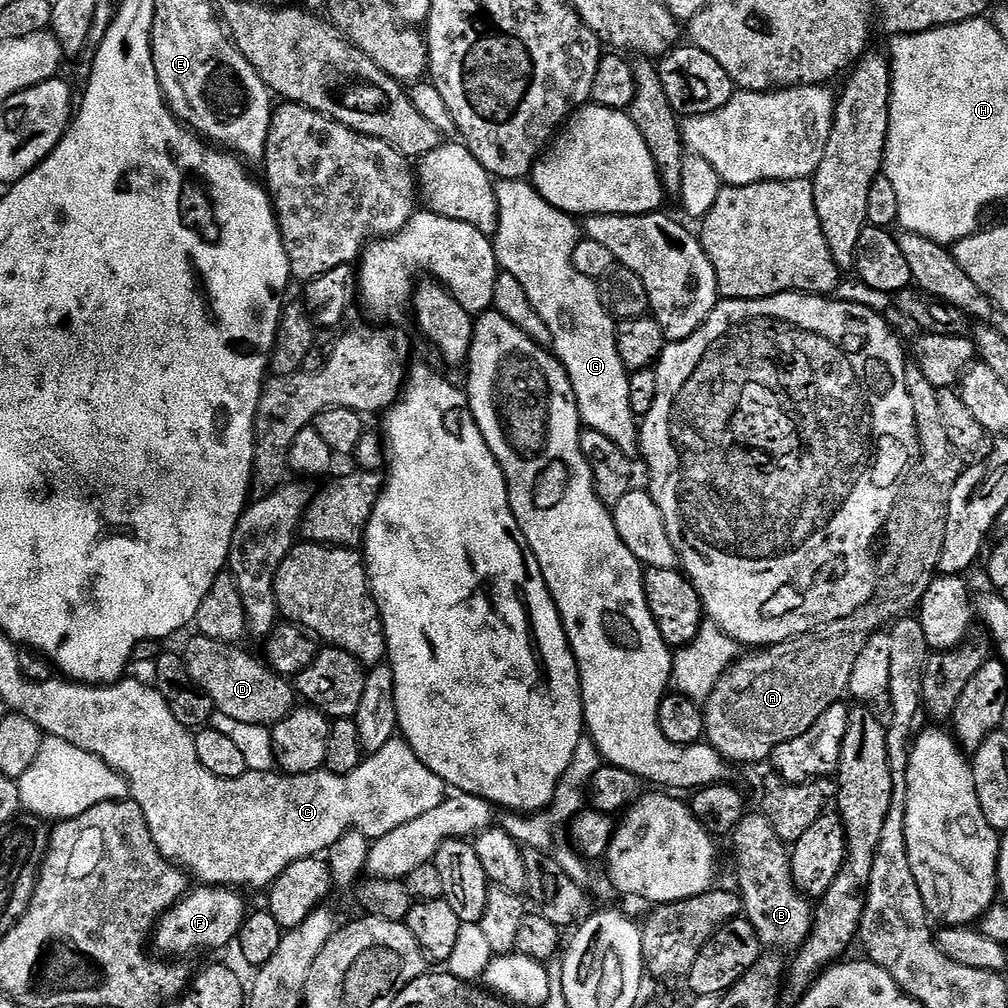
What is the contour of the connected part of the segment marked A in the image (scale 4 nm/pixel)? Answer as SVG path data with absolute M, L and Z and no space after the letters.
M939 439L932 440L928 444L928 449L915 461L914 467L905 475L900 489L900 497L896 500L894 510L890 510L890 518L884 523L884 531L882 533L882 544L884 540L884 553L879 553L878 563L876 565L876 579L878 583L875 585L875 596L868 604L865 604L859 612L855 612L853 616L847 616L841 620L835 620L828 625L817 628L815 632L804 632L801 636L793 636L790 640L783 640L781 644L761 647L759 650L752 650L747 654L741 655L727 670L722 674L722 678L718 678L718 682L714 686L714 690L706 703L703 705L704 714L704 736L706 737L707 747L711 751L716 752L725 761L736 764L756 764L759 760L767 761L771 757L772 750L778 747L782 742L790 742L794 738L798 738L802 734L806 734L810 730L810 726L814 726L818 722L818 718L822 718L822 714L826 714L826 710L830 710L830 706L841 703L845 699L848 691L848 683L850 682L850 674L854 672L854 662L858 660L858 654L862 654L862 646L866 646L866 642L881 631L885 626L891 625L893 621L899 620L901 617L907 617L919 605L920 599L926 594L926 590L930 586L930 582L936 579L940 566L940 559L944 553L944 543L946 542L946 520L947 507L950 505L951 488L958 482L962 471L962 464L954 455L951 448L945 446Z

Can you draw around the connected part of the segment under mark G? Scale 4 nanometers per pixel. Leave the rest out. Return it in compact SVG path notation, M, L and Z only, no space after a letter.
M527 179L499 181L495 190L498 204L494 235L497 265L522 284L534 310L550 328L554 355L568 371L583 427L604 434L629 458L635 457L638 452L638 417L630 406L630 376L616 349L616 324L608 317L609 309L600 301L599 287L590 278L578 274L572 265L572 250L582 236L577 221L569 213L550 206L550 202L543 200Z

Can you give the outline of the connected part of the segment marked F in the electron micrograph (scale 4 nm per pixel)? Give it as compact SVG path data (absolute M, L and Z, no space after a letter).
M196 886L157 920L154 929L154 948L161 957L184 958L203 948L224 948L235 941L244 925L244 900L235 888L223 886Z

